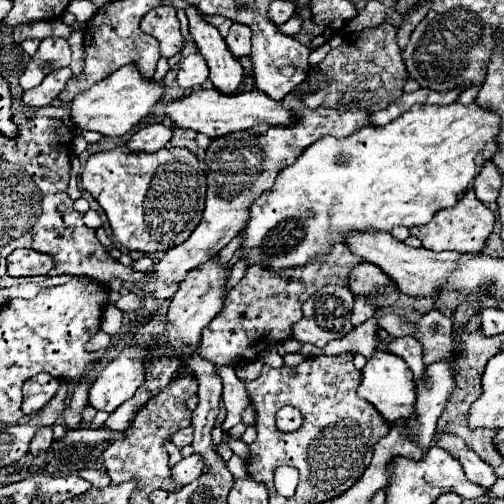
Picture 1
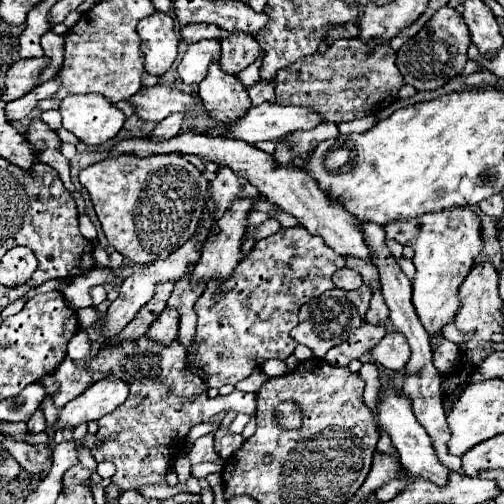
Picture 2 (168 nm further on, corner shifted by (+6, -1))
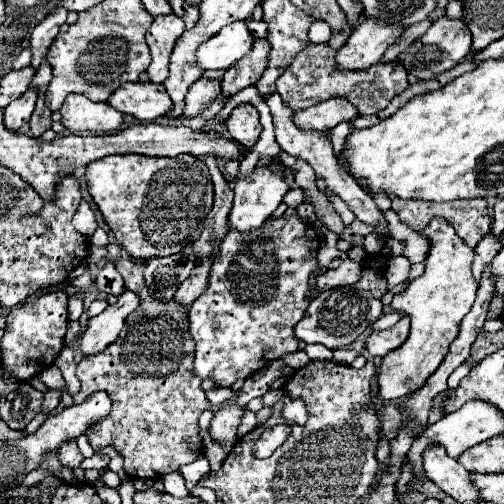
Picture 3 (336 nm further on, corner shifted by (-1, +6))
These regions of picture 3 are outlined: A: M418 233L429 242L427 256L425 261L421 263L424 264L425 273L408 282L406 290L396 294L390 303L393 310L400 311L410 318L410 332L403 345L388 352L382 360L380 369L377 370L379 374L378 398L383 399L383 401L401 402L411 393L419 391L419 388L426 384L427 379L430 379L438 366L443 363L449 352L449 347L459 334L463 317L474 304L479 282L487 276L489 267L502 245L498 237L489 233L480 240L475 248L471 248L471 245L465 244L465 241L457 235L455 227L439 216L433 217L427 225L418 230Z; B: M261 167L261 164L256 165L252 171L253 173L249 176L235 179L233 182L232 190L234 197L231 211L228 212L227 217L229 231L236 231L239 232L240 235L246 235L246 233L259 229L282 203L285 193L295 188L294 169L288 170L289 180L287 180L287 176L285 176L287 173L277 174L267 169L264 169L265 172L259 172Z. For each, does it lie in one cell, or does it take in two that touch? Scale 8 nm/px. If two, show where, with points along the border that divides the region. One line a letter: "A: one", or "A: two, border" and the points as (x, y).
A: two, border (474, 248), (471, 271), (472, 276), (478, 282)
B: one

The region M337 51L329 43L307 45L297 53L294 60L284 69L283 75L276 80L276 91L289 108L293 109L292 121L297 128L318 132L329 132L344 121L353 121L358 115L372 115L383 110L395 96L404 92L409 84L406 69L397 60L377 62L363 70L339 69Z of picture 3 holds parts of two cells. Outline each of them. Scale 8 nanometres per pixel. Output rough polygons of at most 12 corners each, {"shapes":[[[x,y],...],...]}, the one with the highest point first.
{"shapes":[[[329,43],[307,45],[276,80],[289,108],[343,97],[358,115],[409,84],[397,60],[339,69]],[[343,97],[297,109],[297,128],[329,132],[358,111]]]}

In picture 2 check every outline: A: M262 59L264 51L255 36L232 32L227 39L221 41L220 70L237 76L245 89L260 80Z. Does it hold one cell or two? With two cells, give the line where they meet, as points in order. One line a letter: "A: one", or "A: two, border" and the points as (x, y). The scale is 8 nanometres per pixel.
A: two, border (260, 49), (257, 58), (236, 75)

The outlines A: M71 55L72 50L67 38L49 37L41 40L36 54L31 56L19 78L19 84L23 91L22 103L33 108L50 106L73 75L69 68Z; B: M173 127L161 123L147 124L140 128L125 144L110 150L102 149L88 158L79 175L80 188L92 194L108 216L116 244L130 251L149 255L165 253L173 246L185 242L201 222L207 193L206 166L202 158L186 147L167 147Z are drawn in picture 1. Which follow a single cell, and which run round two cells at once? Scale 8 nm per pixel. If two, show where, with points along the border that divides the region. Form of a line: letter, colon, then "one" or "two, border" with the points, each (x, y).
A: two, border (68, 67), (64, 66), (51, 71), (40, 83), (23, 91)
B: two, border (125, 146), (134, 151), (144, 152), (153, 152), (160, 147), (166, 147)

